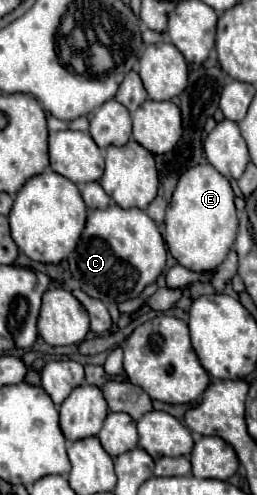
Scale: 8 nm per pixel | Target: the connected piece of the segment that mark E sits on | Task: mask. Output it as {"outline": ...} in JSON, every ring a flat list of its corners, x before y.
{"outline":[[197,164,181,174,165,212,165,242,171,256,193,272,215,270,229,254,237,236,233,190,223,174,209,164]]}

